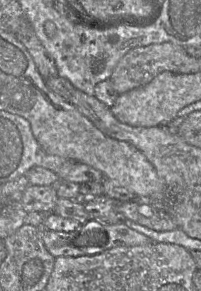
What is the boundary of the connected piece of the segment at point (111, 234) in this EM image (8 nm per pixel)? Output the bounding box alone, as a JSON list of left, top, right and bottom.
[42,220,152,258]

